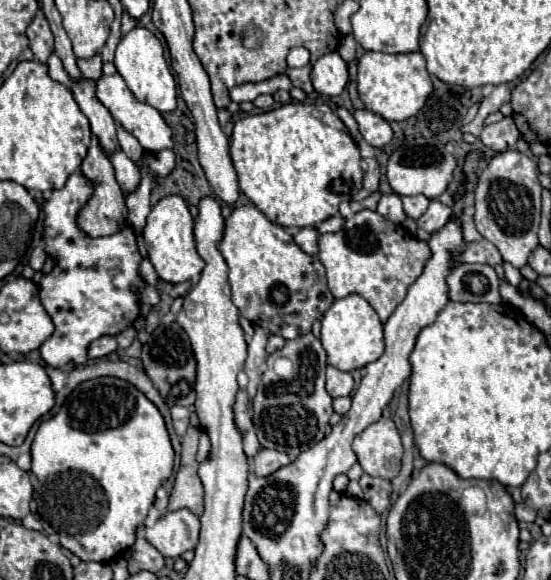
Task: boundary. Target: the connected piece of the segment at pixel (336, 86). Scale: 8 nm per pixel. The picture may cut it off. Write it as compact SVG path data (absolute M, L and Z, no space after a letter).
M329 52L313 64L311 82L319 94L339 96L347 86L347 80L349 80L347 64L337 52Z

